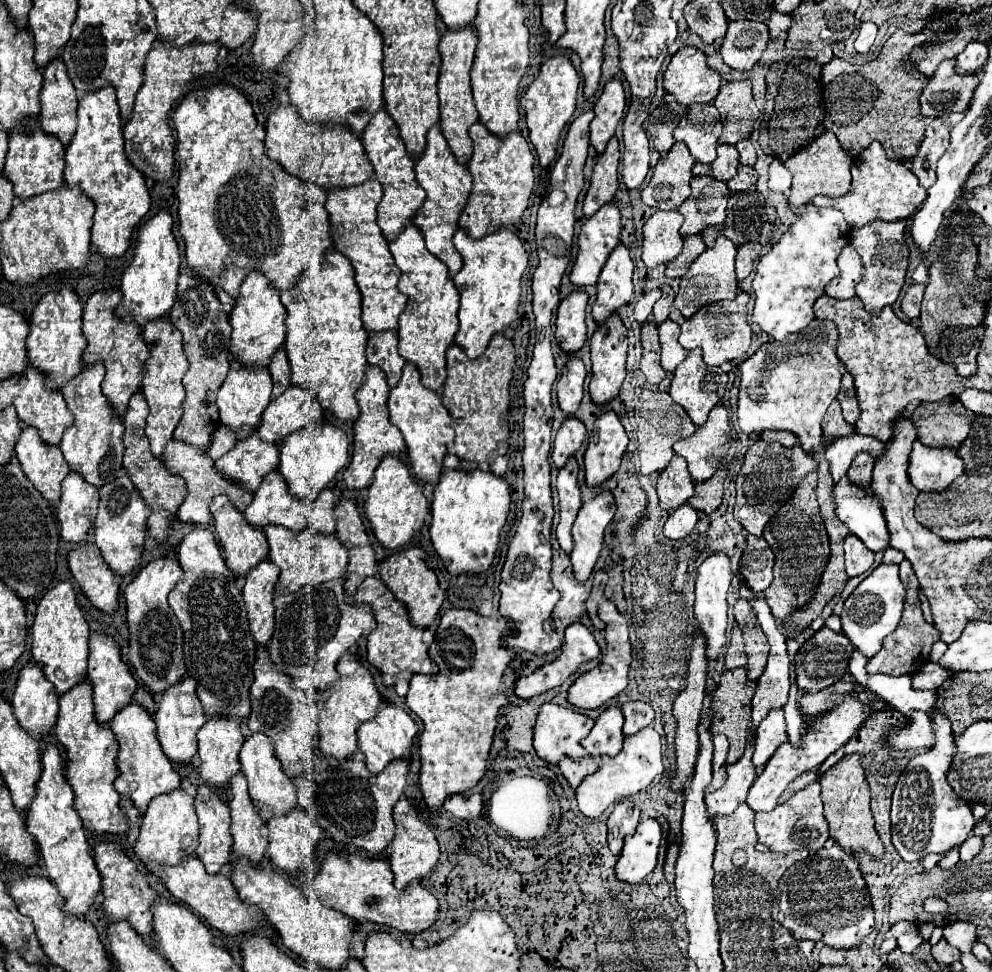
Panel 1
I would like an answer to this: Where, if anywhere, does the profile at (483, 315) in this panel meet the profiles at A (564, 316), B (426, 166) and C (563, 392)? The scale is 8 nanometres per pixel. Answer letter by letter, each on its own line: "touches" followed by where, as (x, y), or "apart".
A: apart
B: touches (458, 252)
C: apart

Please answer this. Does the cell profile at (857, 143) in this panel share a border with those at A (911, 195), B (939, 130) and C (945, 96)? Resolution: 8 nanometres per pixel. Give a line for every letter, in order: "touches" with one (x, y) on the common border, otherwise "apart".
A: touches (884, 151)
B: touches (922, 139)
C: touches (919, 101)

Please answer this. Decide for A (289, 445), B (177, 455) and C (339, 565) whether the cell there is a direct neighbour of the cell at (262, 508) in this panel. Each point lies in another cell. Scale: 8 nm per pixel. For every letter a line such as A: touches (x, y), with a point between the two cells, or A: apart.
A: touches (288, 491)
B: touches (250, 503)
C: touches (285, 527)

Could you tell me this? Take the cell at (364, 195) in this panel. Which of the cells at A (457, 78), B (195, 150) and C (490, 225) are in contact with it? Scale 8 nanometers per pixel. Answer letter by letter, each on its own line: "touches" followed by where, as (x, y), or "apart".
A: apart
B: touches (329, 221)
C: apart

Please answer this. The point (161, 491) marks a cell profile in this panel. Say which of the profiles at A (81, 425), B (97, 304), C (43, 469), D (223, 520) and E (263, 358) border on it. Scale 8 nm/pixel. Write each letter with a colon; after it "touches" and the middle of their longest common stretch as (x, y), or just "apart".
A: touches (122, 441)
B: touches (129, 400)
C: apart
D: apart
E: apart

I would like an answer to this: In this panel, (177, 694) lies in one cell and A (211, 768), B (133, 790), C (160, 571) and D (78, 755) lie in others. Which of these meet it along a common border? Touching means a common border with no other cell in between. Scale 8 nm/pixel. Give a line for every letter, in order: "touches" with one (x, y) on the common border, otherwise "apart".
A: touches (197, 739)
B: touches (159, 742)
C: touches (175, 684)
D: apart

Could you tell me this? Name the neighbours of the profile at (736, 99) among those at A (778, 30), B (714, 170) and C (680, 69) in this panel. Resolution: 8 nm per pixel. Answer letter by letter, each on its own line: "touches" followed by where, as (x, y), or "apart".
A: apart
B: touches (726, 144)
C: touches (718, 92)

